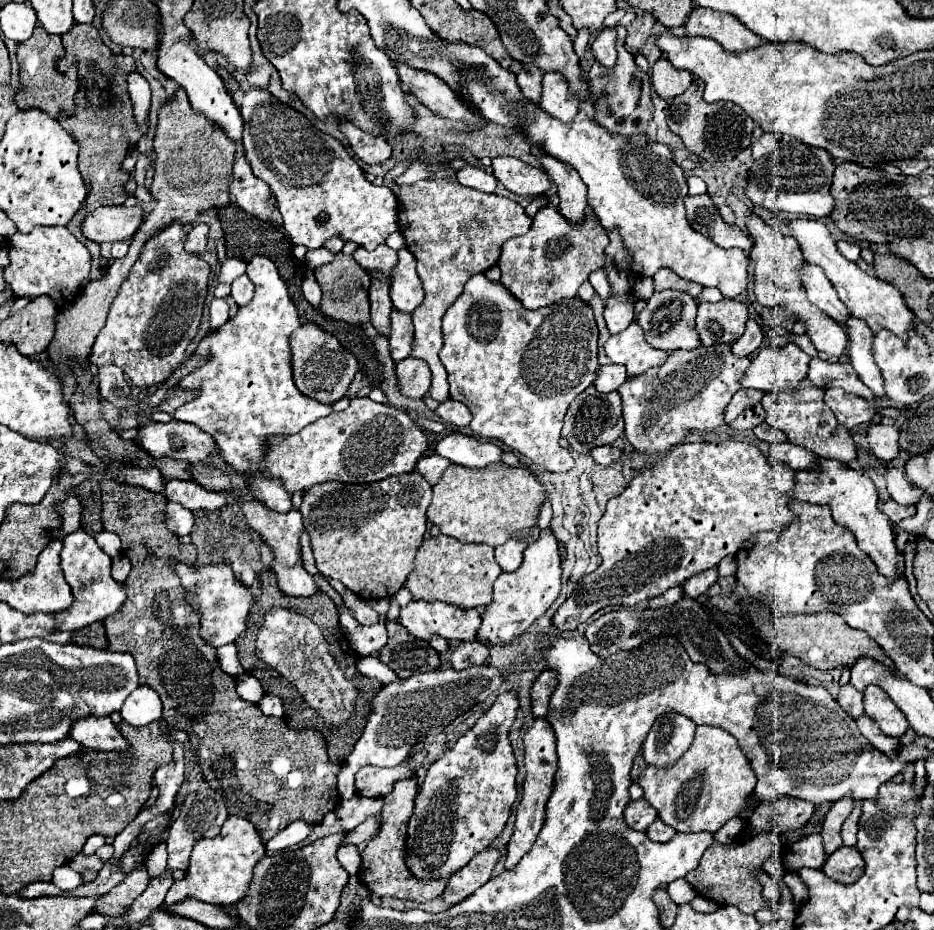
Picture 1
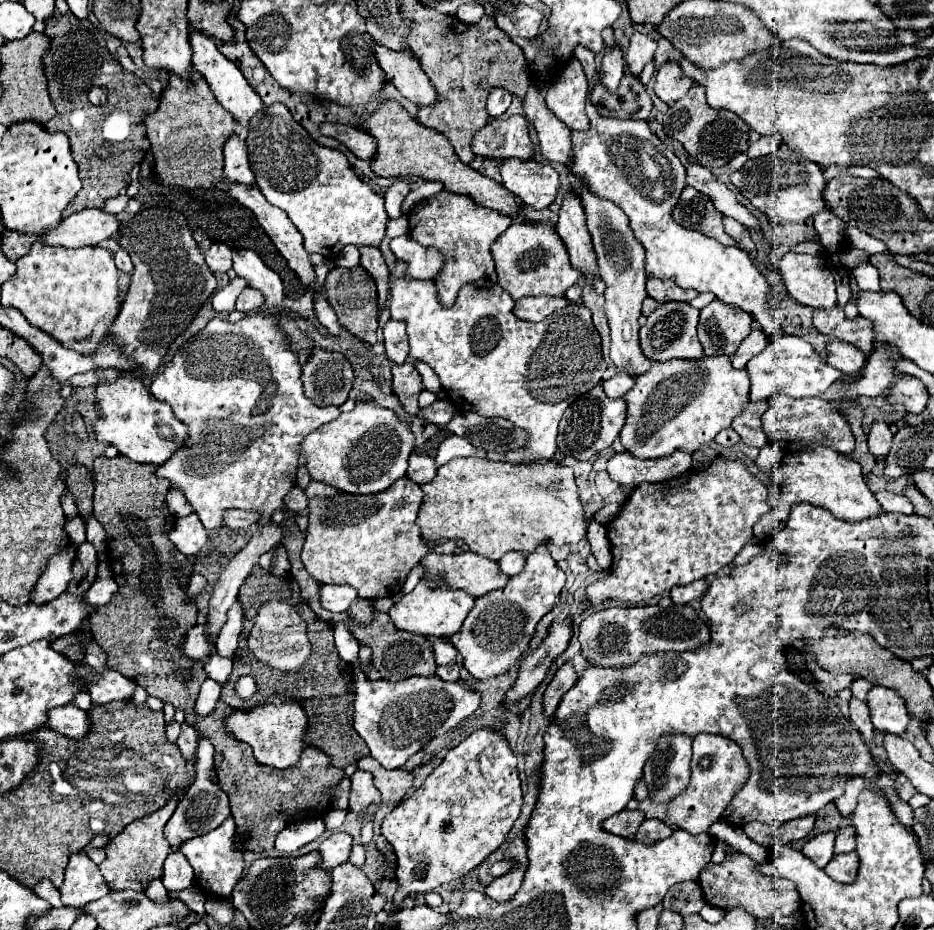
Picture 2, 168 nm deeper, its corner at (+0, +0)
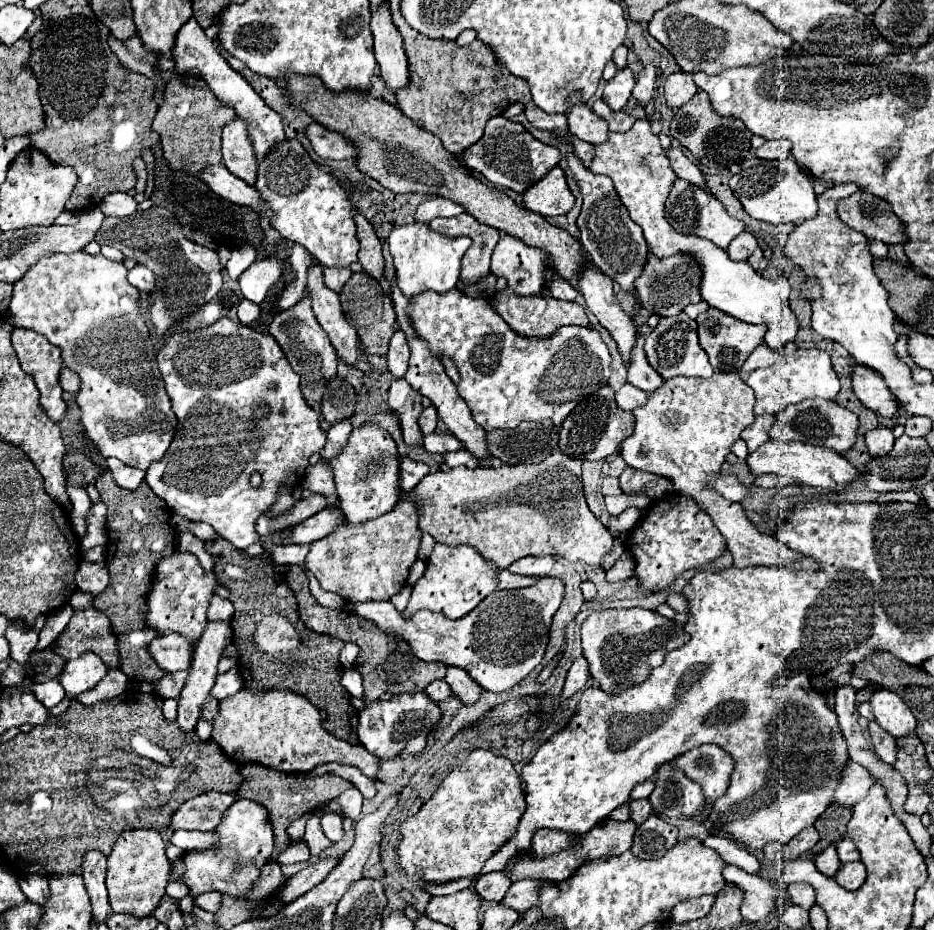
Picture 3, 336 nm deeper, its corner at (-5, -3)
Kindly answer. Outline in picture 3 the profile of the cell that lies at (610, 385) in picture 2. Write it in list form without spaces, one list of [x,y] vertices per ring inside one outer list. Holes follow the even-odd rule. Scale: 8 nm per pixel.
[[[625,384],[617,394],[615,394],[615,400],[617,400],[617,406],[621,410],[629,410],[633,412],[635,408],[643,406],[647,402],[647,394],[643,390],[637,390],[635,386],[631,384]]]

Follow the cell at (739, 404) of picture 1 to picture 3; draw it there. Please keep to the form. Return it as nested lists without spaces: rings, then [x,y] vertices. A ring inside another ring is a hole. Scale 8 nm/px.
[[[769,414],[757,416],[755,422],[741,432],[741,440],[747,444],[749,452],[757,450],[761,444],[765,444],[769,440],[769,430],[771,430],[773,422],[775,422],[775,416],[769,416]]]

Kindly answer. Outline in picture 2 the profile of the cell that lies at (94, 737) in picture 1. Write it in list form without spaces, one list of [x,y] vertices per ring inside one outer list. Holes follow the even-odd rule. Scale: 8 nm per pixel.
[[[64,705],[48,711],[48,727],[70,739],[84,739],[84,735],[92,731],[92,723],[88,723],[86,711],[74,705]]]

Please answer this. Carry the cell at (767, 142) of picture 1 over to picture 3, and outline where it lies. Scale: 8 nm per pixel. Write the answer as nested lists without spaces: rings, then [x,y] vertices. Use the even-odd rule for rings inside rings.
[[[771,140],[757,148],[757,158],[763,160],[785,160],[791,154],[791,144],[787,140]]]

